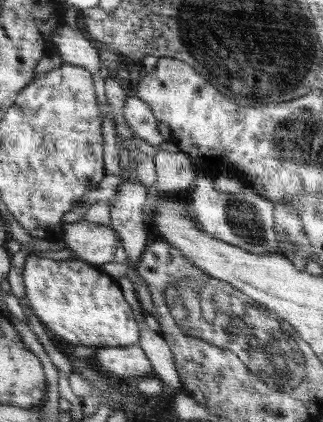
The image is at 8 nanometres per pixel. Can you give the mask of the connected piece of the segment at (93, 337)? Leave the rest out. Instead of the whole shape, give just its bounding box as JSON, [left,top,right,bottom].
[23,241,140,348]

